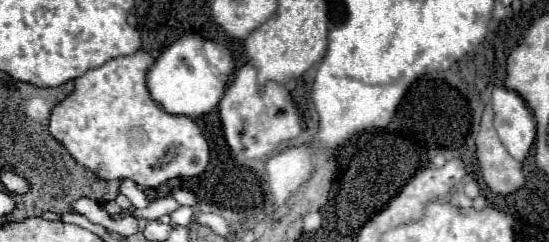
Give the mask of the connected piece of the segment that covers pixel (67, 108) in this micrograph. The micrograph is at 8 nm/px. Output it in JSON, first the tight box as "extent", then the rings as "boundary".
{"extent":[51,50,209,188],"boundary":[[[139,50],[131,56],[109,60],[103,66],[93,68],[85,72],[81,78],[77,78],[75,90],[51,112],[51,136],[55,136],[55,140],[59,140],[71,152],[71,156],[75,156],[79,164],[91,168],[103,180],[131,178],[133,182],[145,188],[157,188],[171,178],[199,176],[209,164],[209,144],[199,126],[187,116],[167,114],[151,98],[145,84],[145,76],[151,64],[153,56],[145,50]]]}

